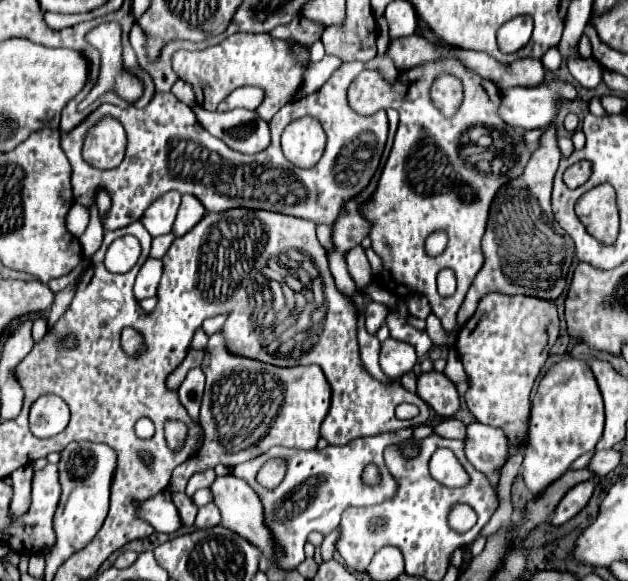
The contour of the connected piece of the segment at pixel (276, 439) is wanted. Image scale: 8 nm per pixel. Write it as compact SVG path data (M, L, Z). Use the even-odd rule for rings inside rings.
M221 332L213 334L205 346L205 358L201 364L201 370L207 376L205 384L205 394L201 402L201 412L199 412L199 424L205 430L205 442L199 454L185 464L181 464L169 482L171 492L185 492L185 486L193 474L199 470L215 468L217 464L223 464L227 468L233 468L241 462L253 460L259 454L267 452L273 446L287 446L287 448L303 448L311 450L319 442L319 428L321 422L325 420L331 404L331 386L319 366L291 366L291 368L281 368L273 364L265 364L259 360L249 360L243 356L233 356L227 350L225 338Z

